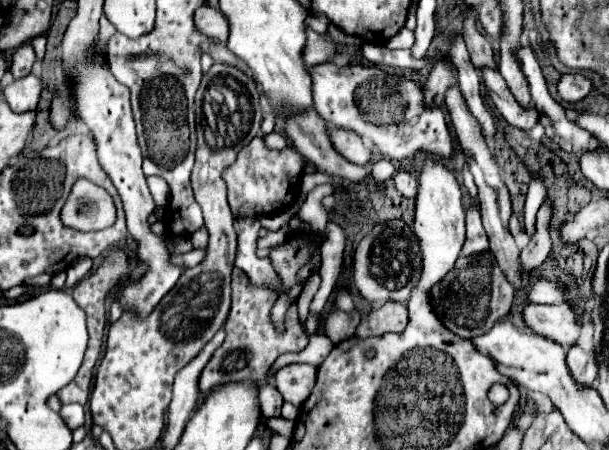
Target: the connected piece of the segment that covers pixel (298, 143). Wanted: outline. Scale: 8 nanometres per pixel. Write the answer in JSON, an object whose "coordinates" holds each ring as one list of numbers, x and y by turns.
{"coordinates":[[308,110,308,112,302,112,300,116,296,114,296,116,290,116,288,120,286,120,286,124,284,124,284,130,286,130,286,136,292,140,292,144,294,144,294,148,304,156,304,158,308,158,320,172,326,172,326,174,330,174,332,178,344,178,344,180,350,180,350,182,354,182,354,184,366,184,368,188,372,188,374,192,378,192,378,194,384,194,384,184,382,182,376,182,376,180,372,180,372,176,370,176,370,172,364,168,364,166,358,166,358,164,350,164,348,160,344,160,342,158,342,154,338,154,336,152,336,148,334,148,334,144,332,144,332,140,330,140,330,136,328,136,328,130,326,130,326,122,318,116,318,112,316,110]]}

